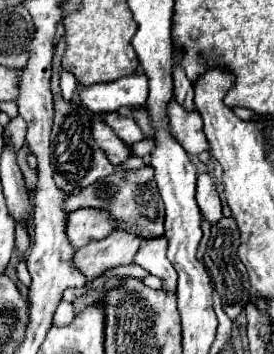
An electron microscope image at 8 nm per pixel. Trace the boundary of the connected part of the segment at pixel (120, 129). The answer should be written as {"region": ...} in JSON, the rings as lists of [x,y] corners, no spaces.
{"region":[[[104,113],[102,117],[126,145],[134,145],[136,141],[144,139],[144,135],[140,133],[140,127],[132,117],[122,117],[118,113]]]}

